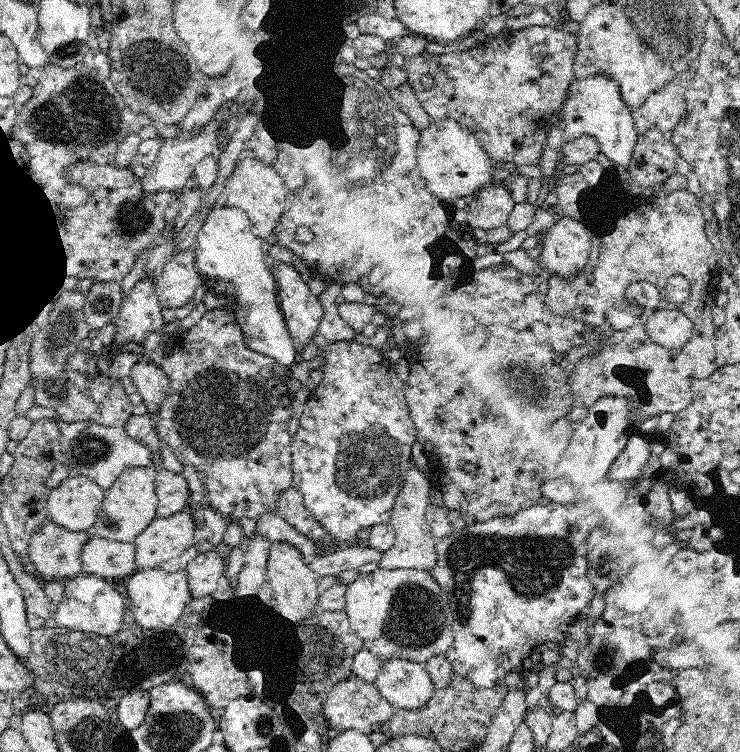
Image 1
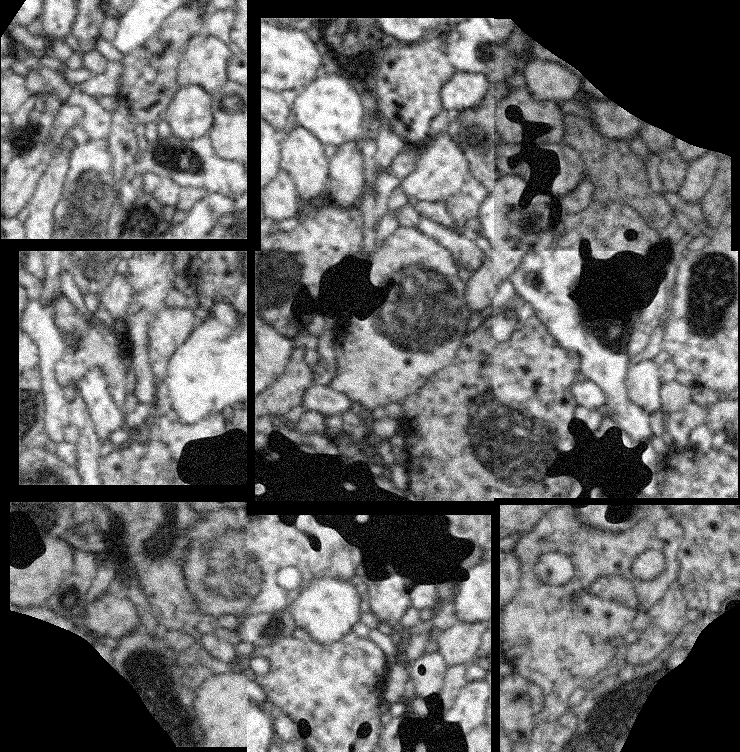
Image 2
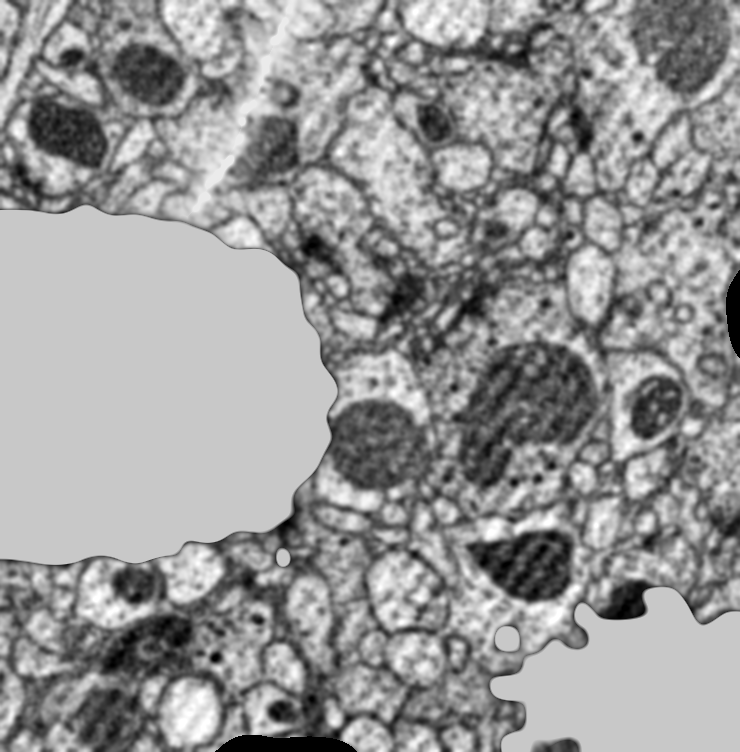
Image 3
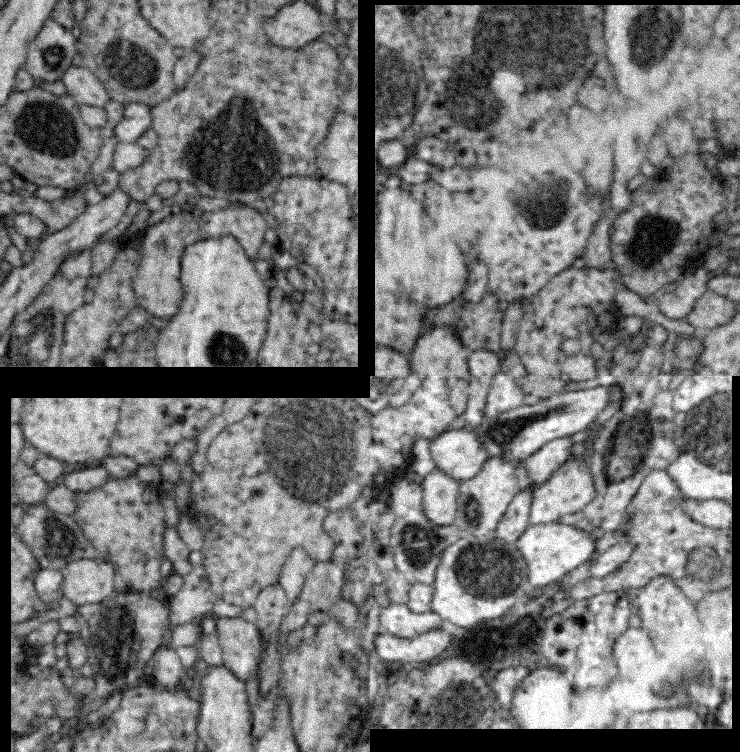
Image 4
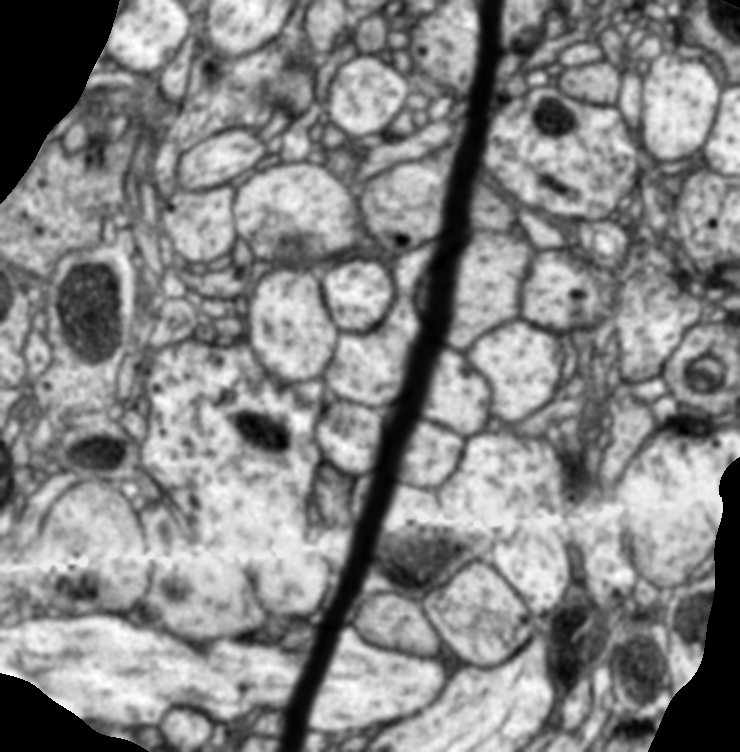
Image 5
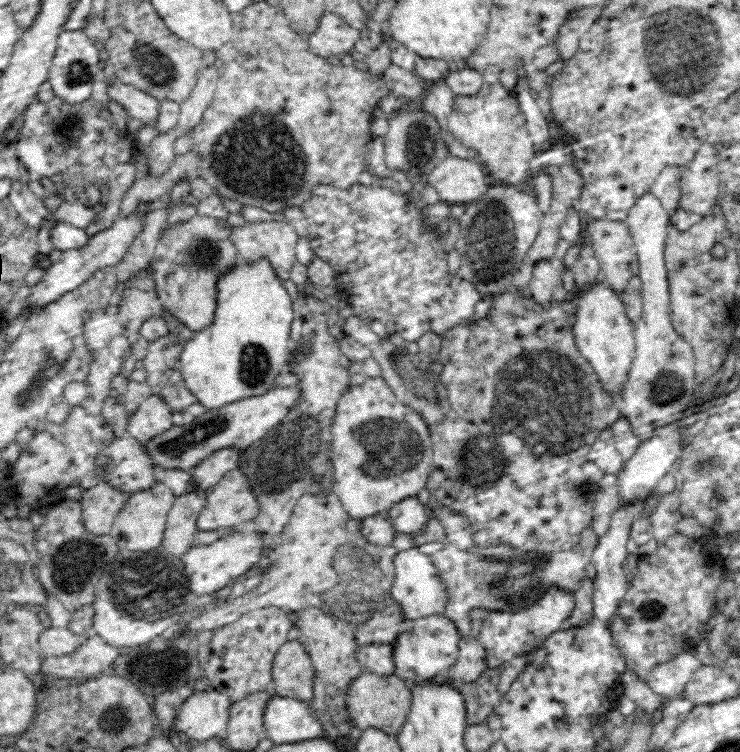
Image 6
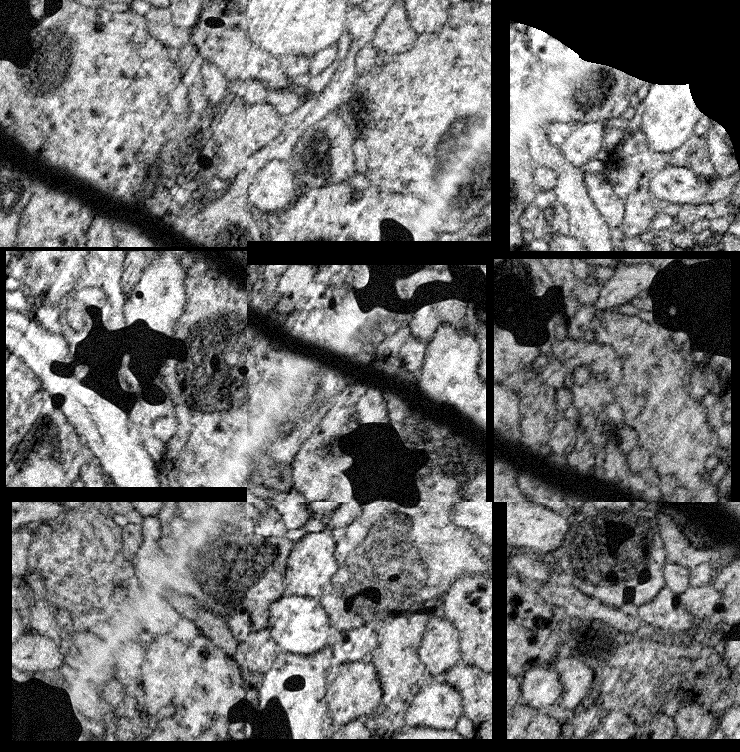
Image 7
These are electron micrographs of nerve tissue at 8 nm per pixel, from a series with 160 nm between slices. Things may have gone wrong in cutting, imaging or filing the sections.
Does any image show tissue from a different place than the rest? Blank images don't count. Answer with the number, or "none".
5

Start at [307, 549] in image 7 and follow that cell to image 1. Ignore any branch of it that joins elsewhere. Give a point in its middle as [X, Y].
[401, 614]

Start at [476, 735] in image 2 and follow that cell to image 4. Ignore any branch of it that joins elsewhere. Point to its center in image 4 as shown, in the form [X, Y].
[299, 564]

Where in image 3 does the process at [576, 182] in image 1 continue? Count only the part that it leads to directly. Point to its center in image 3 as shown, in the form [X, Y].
[602, 221]

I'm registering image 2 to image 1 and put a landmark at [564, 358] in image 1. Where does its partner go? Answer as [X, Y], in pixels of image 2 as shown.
[528, 491]

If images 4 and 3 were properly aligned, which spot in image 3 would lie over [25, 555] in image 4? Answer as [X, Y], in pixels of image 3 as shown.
[399, 145]

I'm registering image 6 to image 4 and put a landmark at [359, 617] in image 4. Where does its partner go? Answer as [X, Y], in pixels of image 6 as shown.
[729, 214]

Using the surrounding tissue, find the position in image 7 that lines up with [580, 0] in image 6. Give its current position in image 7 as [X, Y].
[156, 3]

